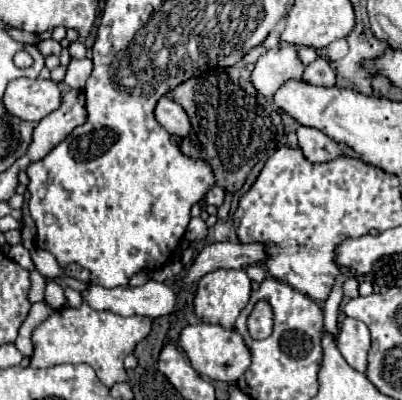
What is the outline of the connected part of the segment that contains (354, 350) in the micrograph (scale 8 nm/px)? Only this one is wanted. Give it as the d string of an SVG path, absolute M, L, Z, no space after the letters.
M346 318L340 326L338 332L338 350L344 356L344 360L358 372L366 372L368 370L368 348L370 348L370 332L366 328L366 324L362 324L360 320L354 318Z

